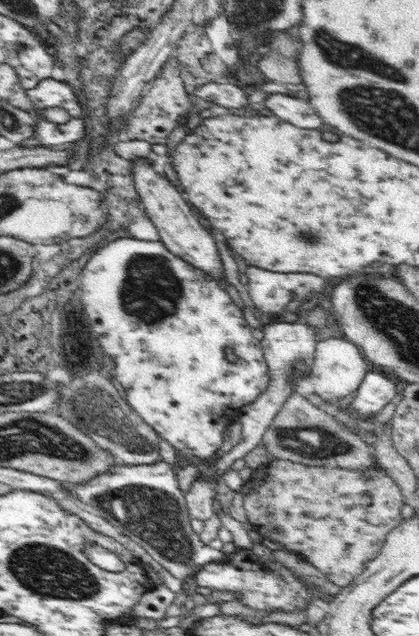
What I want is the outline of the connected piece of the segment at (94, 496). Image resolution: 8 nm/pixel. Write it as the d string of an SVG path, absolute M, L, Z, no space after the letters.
M163 460L135 466L117 464L86 483L66 483L64 488L68 495L92 507L94 515L104 517L132 541L146 547L153 559L186 585L199 566L223 559L221 551L202 543L192 530L185 494L180 490L174 467Z

